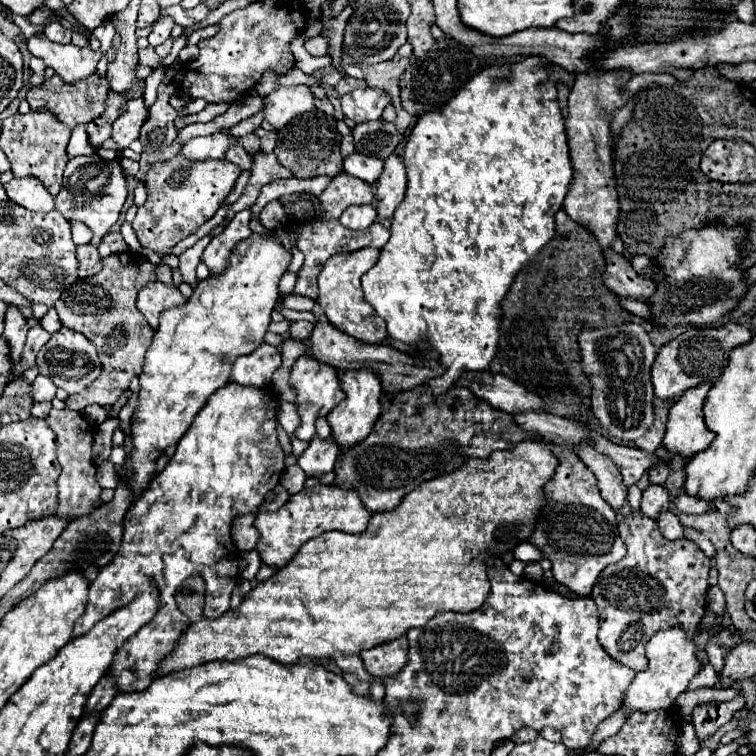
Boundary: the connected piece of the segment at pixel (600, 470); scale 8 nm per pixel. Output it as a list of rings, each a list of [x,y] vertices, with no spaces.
[[[583,442],[579,448],[575,448],[575,454],[589,466],[589,470],[597,476],[599,480],[599,490],[603,500],[619,512],[627,500],[627,488],[623,484],[623,478],[617,470],[617,466],[603,454],[591,450],[587,442]]]

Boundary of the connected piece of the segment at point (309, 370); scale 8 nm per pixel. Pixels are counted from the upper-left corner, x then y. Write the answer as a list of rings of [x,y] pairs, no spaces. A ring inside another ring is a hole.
[[[303,354],[295,366],[293,366],[293,374],[291,374],[291,384],[297,390],[297,408],[299,408],[299,416],[301,416],[301,426],[297,428],[295,436],[299,440],[309,442],[315,436],[315,418],[317,416],[325,416],[335,404],[339,404],[345,398],[345,392],[341,390],[341,382],[339,382],[339,370],[323,364],[319,360],[315,360],[311,354]]]

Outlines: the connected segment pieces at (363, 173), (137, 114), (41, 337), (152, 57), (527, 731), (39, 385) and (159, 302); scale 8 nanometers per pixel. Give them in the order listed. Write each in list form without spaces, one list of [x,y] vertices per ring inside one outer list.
[[[351,154],[343,160],[343,170],[355,178],[361,178],[365,182],[375,182],[383,170],[383,160],[363,156],[363,154]]]
[[[129,100],[125,104],[125,112],[113,122],[113,132],[111,140],[119,146],[119,150],[125,150],[137,136],[143,120],[147,118],[147,108],[143,106],[143,100]]]
[[[41,324],[29,328],[27,344],[25,344],[25,352],[23,352],[23,358],[27,358],[27,368],[33,368],[35,366],[35,356],[41,350],[41,346],[49,340],[49,336],[51,334]]]
[[[147,46],[139,52],[139,62],[141,62],[142,65],[159,66],[161,61],[162,59],[157,56],[157,52],[155,52],[153,46]]]
[[[523,728],[523,730],[517,730],[517,734],[513,734],[511,740],[513,740],[515,744],[525,744],[525,742],[533,742],[537,736],[539,736],[537,730],[533,730],[533,728]]]
[[[37,376],[35,382],[31,384],[31,388],[33,388],[31,398],[35,404],[37,402],[51,402],[55,398],[55,390],[57,390],[57,386],[47,376]]]
[[[159,280],[149,282],[137,294],[137,308],[143,312],[143,316],[147,318],[151,328],[159,326],[159,314],[163,310],[169,310],[173,306],[181,306],[181,304],[185,304],[185,298],[177,290],[177,286],[165,284]]]

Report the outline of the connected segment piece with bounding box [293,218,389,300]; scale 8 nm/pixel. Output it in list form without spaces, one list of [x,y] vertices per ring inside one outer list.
[[[309,218],[309,220],[303,220],[299,222],[299,238],[297,238],[297,248],[305,254],[305,264],[303,268],[299,270],[299,280],[293,288],[293,294],[299,294],[299,296],[307,296],[307,298],[313,298],[317,300],[317,276],[325,264],[325,260],[333,254],[341,254],[341,252],[355,252],[355,250],[361,250],[361,248],[383,248],[389,240],[389,232],[383,224],[375,222],[373,226],[365,228],[365,230],[347,230],[341,226],[339,220],[319,220],[319,218]]]

